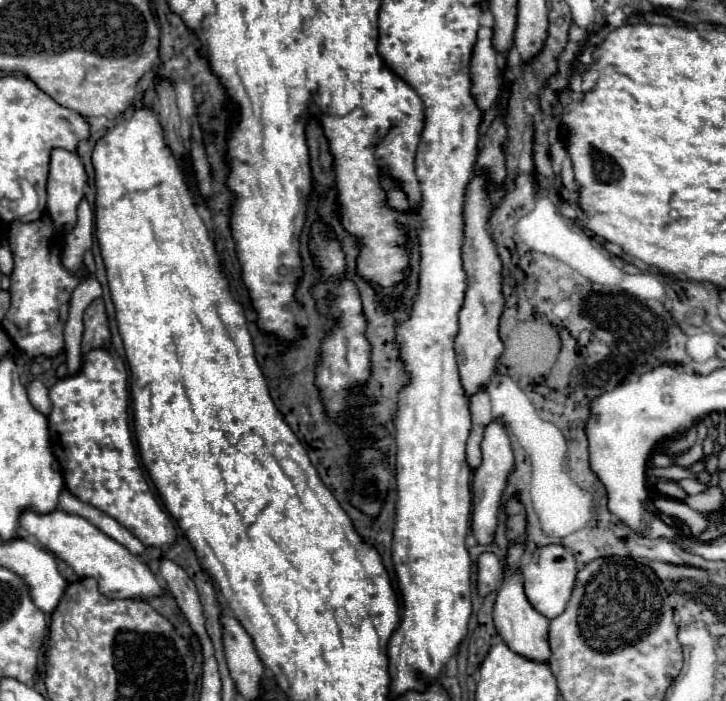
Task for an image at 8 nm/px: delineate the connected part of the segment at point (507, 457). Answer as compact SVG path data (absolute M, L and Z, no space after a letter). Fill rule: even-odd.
M491 421L485 427L485 437L481 441L481 455L483 455L481 465L475 469L473 475L473 535L477 543L491 543L497 525L497 511L501 507L501 493L505 489L505 479L513 469L509 435L499 421Z

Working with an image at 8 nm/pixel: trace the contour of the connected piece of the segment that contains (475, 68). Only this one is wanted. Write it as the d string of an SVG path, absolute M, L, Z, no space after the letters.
M489 27L479 29L471 59L471 79L473 79L471 93L475 95L475 103L481 111L489 111L495 105L503 85L499 55L491 45L491 35L493 31Z

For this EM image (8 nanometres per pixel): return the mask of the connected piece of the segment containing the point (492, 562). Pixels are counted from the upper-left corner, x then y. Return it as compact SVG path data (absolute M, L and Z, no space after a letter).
M481 553L477 561L477 589L479 595L485 597L499 589L503 579L503 565L495 553Z

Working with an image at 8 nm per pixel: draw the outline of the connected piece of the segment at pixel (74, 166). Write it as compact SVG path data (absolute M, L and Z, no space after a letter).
M55 149L47 181L47 213L55 219L55 231L67 235L77 223L77 205L83 199L87 173L77 153Z

